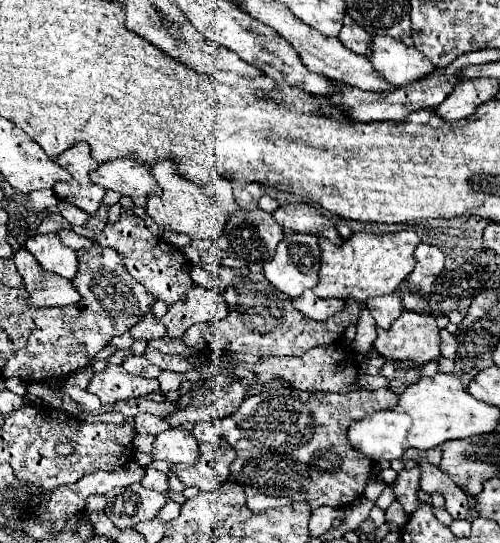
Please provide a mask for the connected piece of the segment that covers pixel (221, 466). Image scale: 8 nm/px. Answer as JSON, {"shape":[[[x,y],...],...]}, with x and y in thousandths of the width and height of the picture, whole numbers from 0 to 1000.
{"shape":[[[442,808],[438,816],[398,816],[398,849],[390,856],[346,856],[346,871],[370,897],[398,897],[402,904],[438,901],[462,875],[458,856],[470,849],[470,827]]]}

